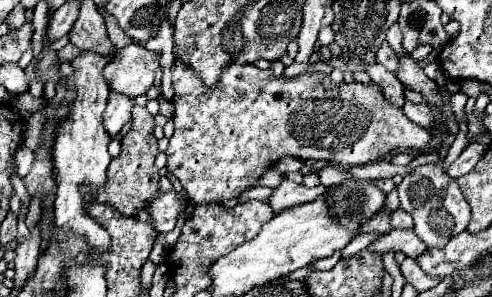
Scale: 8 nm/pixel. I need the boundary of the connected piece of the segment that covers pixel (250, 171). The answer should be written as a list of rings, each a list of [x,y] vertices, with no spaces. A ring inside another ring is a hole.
[[[174,61],[172,65],[172,87],[174,87],[174,123],[176,123],[176,129],[174,129],[174,135],[170,137],[170,143],[168,143],[168,149],[166,149],[166,157],[168,157],[168,169],[180,179],[180,183],[184,185],[186,193],[188,193],[188,199],[194,201],[194,203],[224,203],[228,199],[236,199],[240,197],[244,191],[256,187],[258,179],[262,177],[262,173],[270,167],[274,167],[282,157],[296,157],[296,159],[302,159],[302,161],[330,161],[330,163],[336,163],[336,165],[364,165],[364,163],[372,163],[372,161],[378,161],[378,159],[384,159],[386,155],[394,155],[394,153],[430,153],[434,147],[438,147],[438,139],[434,135],[434,131],[430,129],[422,129],[418,127],[416,123],[412,123],[408,117],[404,117],[402,111],[398,111],[396,107],[392,107],[388,103],[388,99],[384,97],[382,89],[372,83],[372,85],[364,85],[364,83],[342,83],[340,87],[332,85],[330,77],[324,75],[324,73],[302,73],[302,75],[296,75],[296,77],[266,77],[266,71],[254,67],[254,65],[236,65],[236,63],[230,63],[230,67],[226,67],[226,71],[222,71],[222,79],[218,79],[216,87],[206,87],[202,83],[202,79],[198,79],[198,75],[194,75],[194,71],[190,71],[190,67],[186,67],[186,63],[178,63]]]

